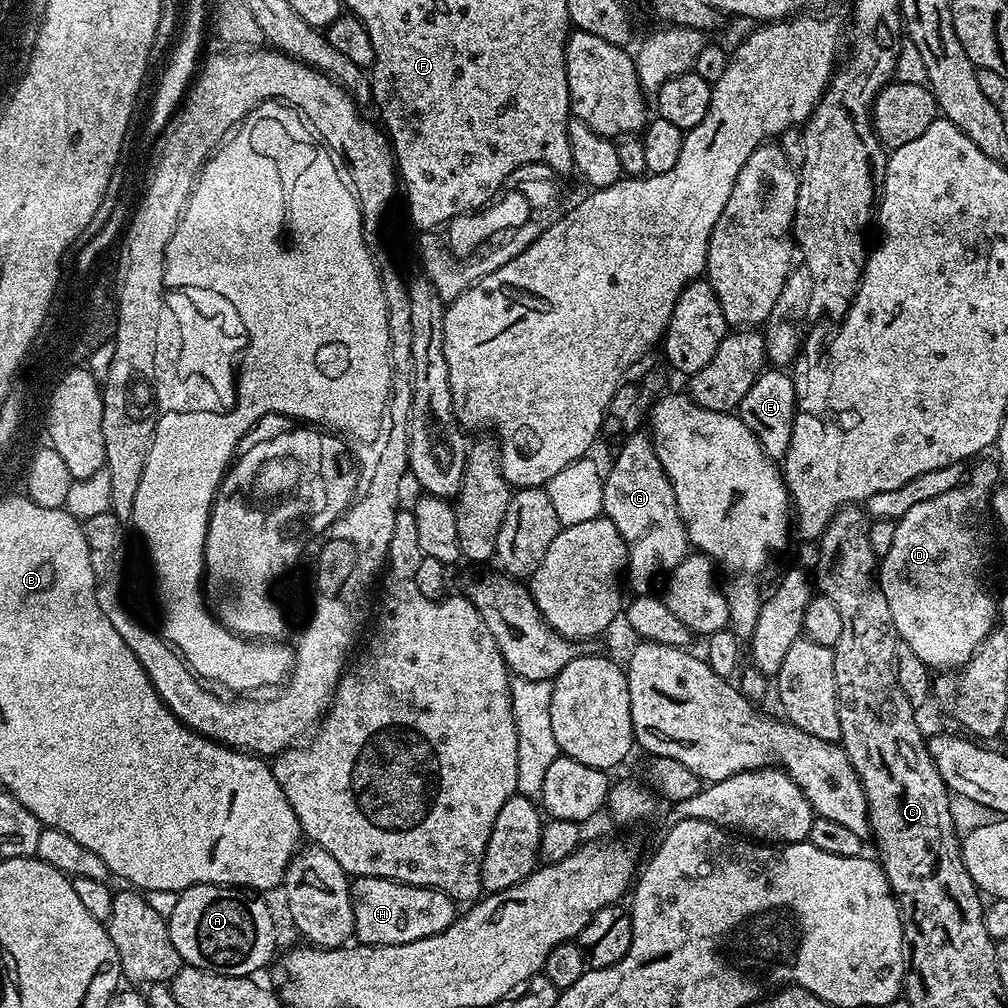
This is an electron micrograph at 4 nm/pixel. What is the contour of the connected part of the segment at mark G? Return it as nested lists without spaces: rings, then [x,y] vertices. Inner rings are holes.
[[[651,435],[625,436],[620,446],[612,469],[607,469],[604,476],[603,515],[618,526],[618,534],[628,547],[627,583],[629,580],[636,590],[644,590],[655,576],[663,577],[689,555],[688,531],[678,514],[672,483],[662,470],[662,462],[658,462]]]

